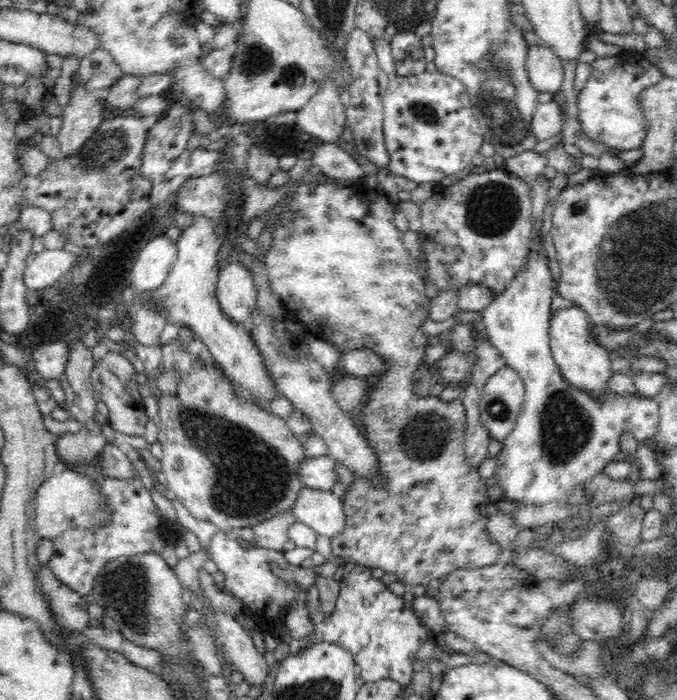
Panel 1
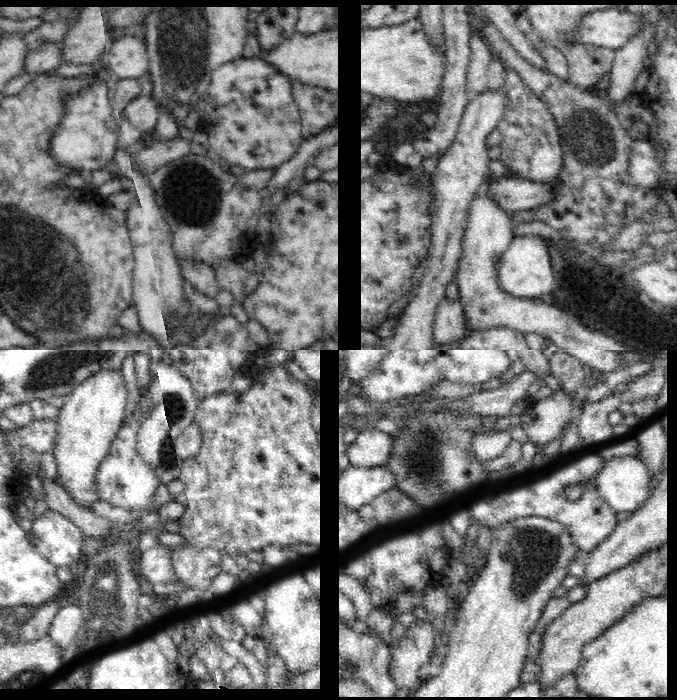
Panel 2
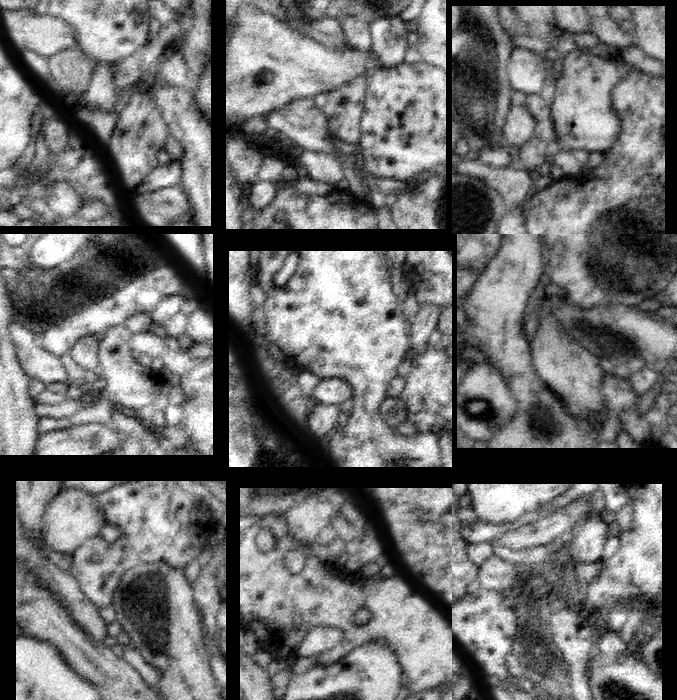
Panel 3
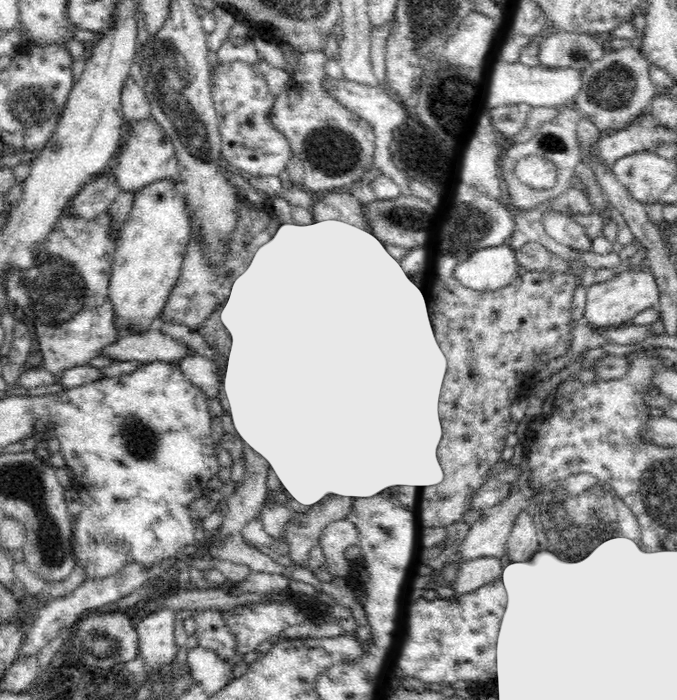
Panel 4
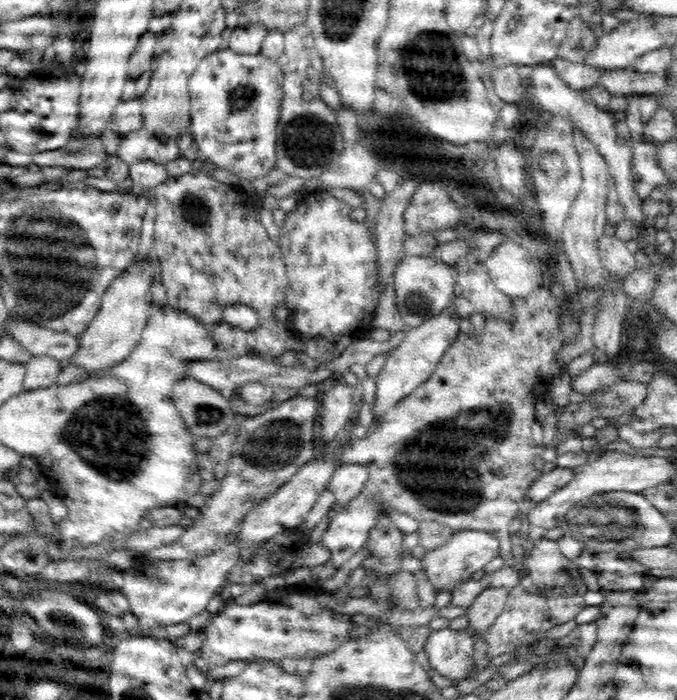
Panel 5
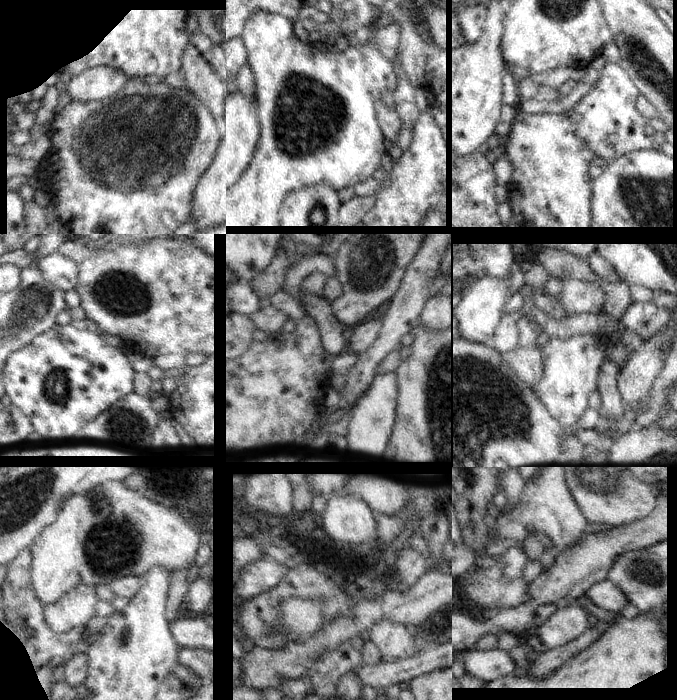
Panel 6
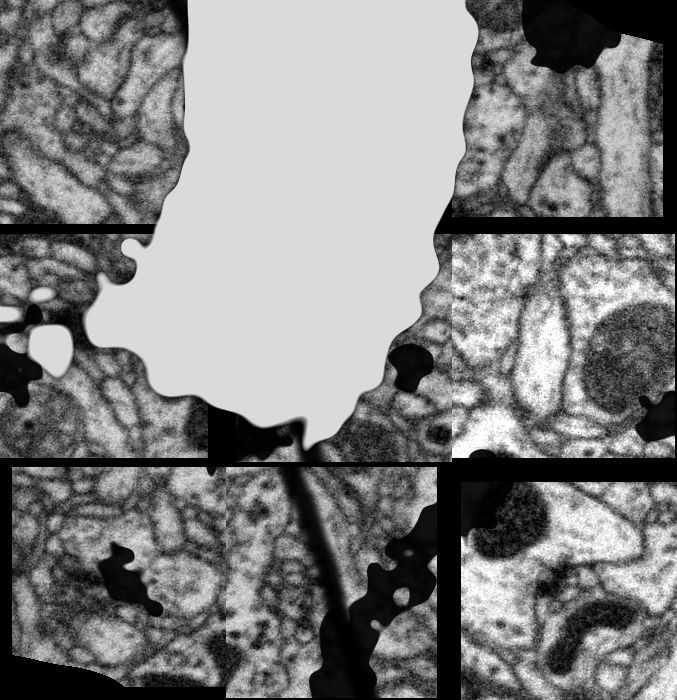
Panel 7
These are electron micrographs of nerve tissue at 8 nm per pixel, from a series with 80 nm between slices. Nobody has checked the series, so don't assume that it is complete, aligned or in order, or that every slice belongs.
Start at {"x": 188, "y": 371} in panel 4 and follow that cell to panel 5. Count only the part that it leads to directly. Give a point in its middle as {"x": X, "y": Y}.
{"x": 207, "y": 412}

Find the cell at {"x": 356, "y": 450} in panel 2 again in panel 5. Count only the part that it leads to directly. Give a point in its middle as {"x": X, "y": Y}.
{"x": 348, "y": 482}

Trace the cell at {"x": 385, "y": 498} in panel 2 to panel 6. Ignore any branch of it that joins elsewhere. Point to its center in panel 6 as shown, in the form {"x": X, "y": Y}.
{"x": 527, "y": 364}

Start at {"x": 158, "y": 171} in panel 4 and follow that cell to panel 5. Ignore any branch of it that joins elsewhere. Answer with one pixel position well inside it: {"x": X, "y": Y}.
{"x": 196, "y": 29}

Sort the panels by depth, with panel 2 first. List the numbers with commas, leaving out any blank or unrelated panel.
2, 3, 1, 6, 5, 7, 4

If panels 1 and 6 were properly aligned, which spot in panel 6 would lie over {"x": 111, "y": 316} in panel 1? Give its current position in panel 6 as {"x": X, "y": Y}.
{"x": 414, "y": 549}

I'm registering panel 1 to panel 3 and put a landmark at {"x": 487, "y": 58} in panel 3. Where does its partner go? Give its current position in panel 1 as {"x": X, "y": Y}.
{"x": 506, "y": 62}

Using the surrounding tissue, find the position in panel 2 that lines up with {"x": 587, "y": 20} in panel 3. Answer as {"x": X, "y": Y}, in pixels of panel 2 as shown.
{"x": 79, "y": 40}

